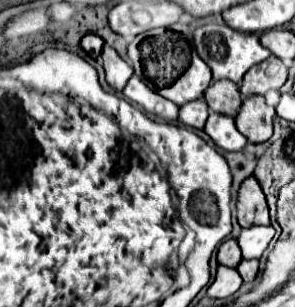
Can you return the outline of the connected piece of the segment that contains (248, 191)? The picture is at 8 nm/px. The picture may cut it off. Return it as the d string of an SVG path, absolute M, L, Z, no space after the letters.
M255 176L243 180L237 196L237 220L243 228L255 224L269 224L269 208L265 194Z

